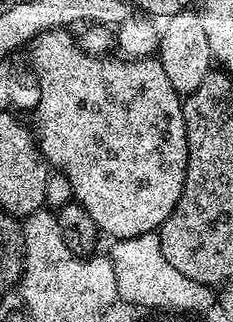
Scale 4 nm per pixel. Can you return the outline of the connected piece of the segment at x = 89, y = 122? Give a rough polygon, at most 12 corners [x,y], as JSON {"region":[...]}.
{"region":[[29,43],[37,145],[112,239],[158,231],[187,171],[158,57]]}

